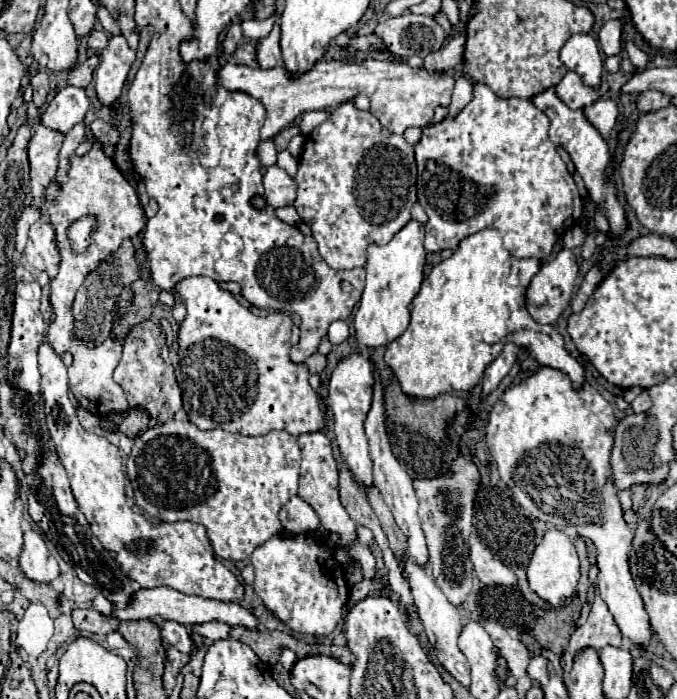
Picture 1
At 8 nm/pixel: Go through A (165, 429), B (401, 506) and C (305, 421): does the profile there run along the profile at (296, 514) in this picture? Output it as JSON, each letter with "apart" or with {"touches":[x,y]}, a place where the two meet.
{"A":{"touches":[279,510]},"B":"apart","C":"apart"}

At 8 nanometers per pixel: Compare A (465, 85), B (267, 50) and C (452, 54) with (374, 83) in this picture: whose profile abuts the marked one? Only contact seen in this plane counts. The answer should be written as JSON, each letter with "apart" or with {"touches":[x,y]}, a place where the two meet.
{"A":{"touches":[452,93]},"B":{"touches":[270,67]},"C":{"touches":[434,71]}}

